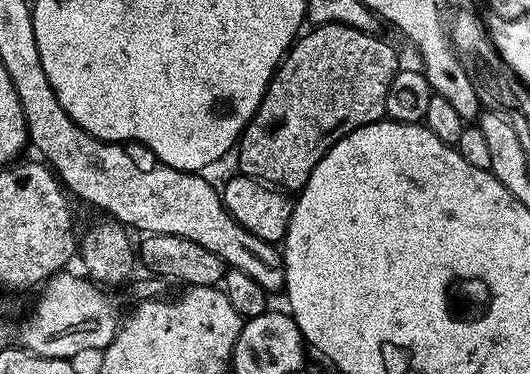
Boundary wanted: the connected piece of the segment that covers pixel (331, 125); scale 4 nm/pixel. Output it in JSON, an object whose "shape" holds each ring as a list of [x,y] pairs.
{"shape":[[[320,24],[310,29],[312,32],[304,31],[302,35],[296,39],[291,46],[291,51],[283,58],[282,64],[275,70],[274,78],[269,82],[267,93],[263,96],[255,117],[247,124],[239,138],[237,145],[237,153],[239,152],[239,168],[238,171],[244,176],[251,176],[255,180],[262,180],[265,184],[270,184],[280,190],[286,190],[288,193],[295,194],[306,188],[309,182],[309,174],[313,174],[313,170],[317,166],[317,162],[321,162],[321,158],[335,145],[342,136],[349,136],[358,133],[367,124],[375,124],[378,120],[386,117],[385,110],[385,94],[389,94],[389,82],[393,82],[395,73],[400,71],[399,56],[395,53],[395,48],[391,44],[386,44],[376,33],[371,30],[354,28],[348,24]]]}

